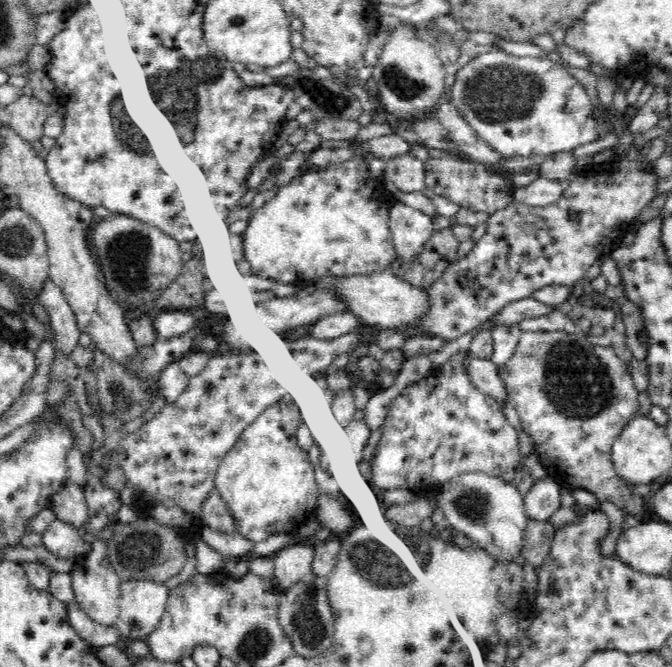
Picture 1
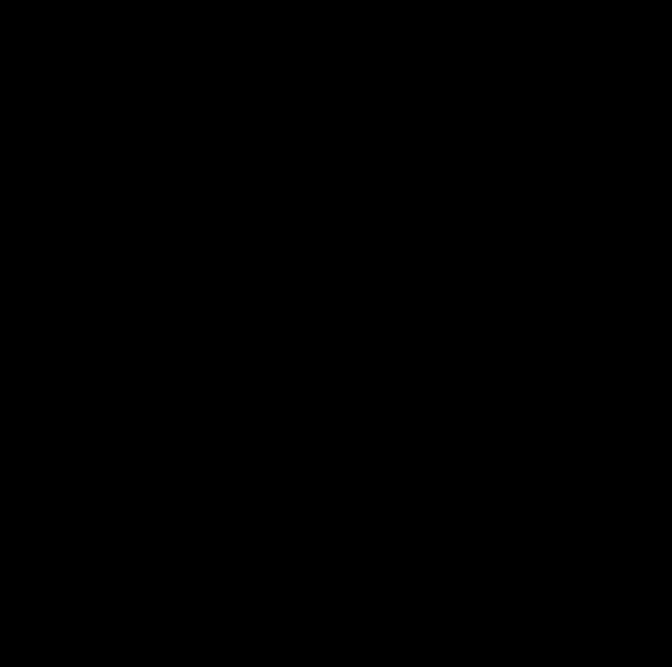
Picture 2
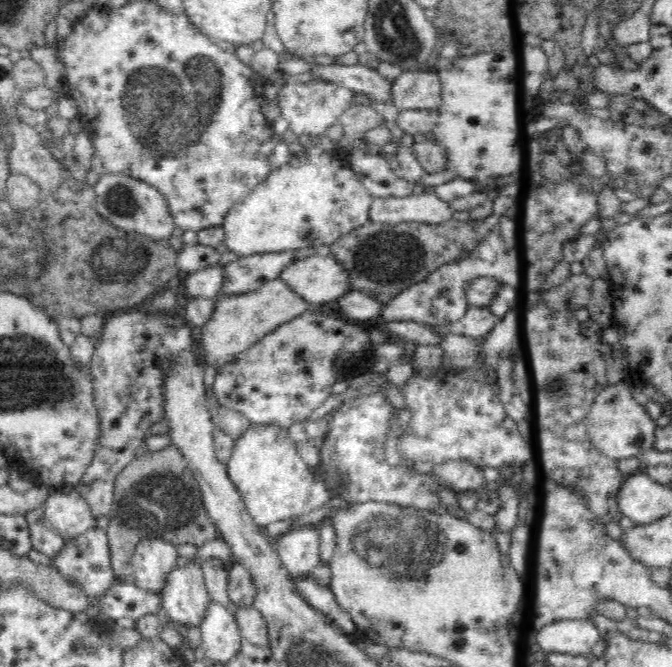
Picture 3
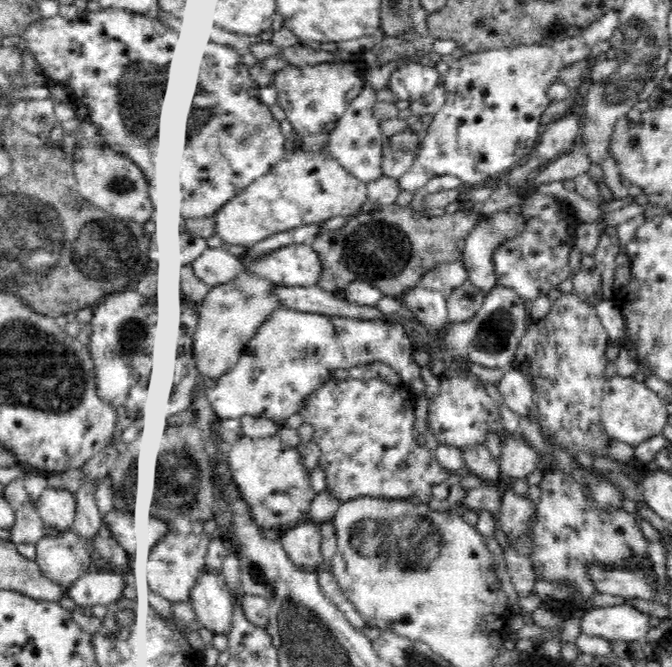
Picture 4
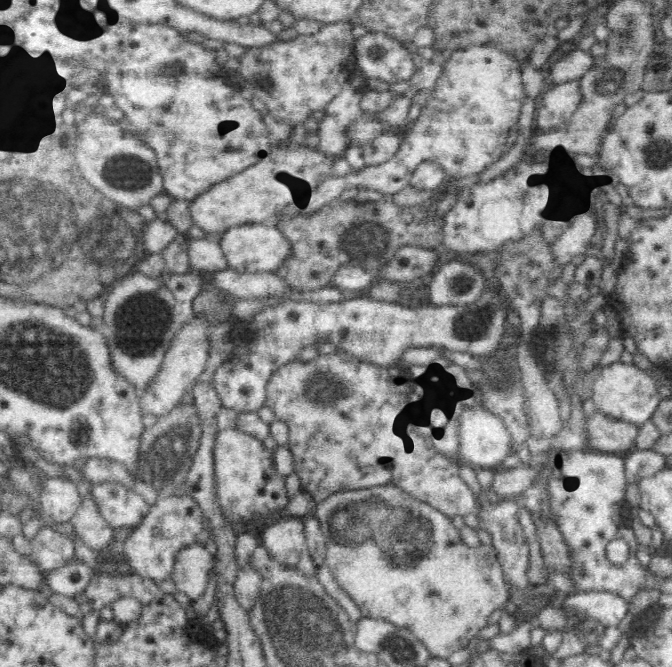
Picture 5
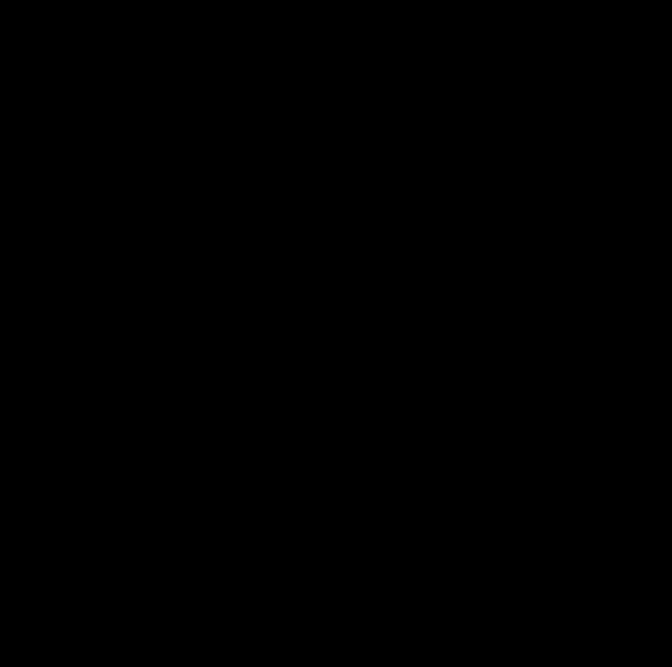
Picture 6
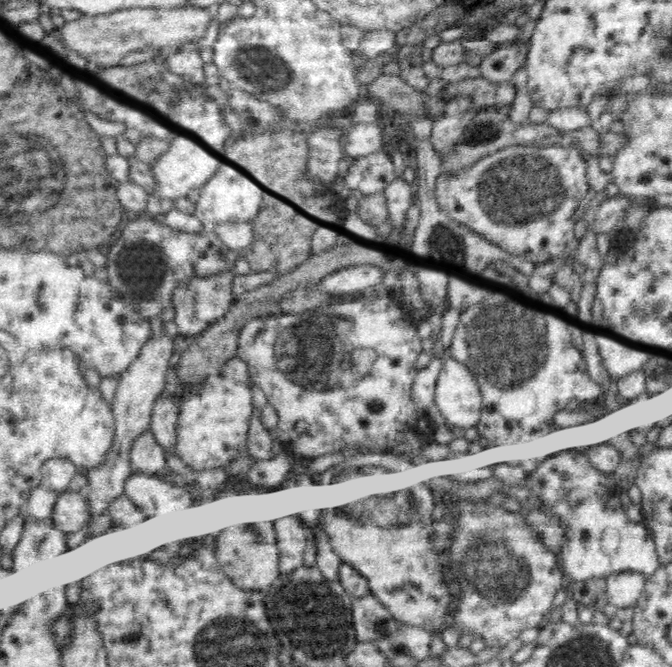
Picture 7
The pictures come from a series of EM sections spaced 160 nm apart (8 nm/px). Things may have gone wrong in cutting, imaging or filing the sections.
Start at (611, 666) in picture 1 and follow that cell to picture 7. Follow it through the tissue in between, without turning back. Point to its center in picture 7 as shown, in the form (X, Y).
(625, 590)

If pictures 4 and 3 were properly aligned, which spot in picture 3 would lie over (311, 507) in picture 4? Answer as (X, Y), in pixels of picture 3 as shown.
(304, 506)

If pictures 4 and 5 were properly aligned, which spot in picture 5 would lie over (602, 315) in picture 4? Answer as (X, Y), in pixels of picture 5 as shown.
(599, 315)

